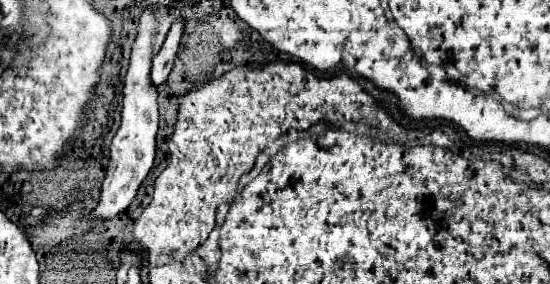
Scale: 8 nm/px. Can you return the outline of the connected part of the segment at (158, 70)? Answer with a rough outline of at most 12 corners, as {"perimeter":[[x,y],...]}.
{"perimeter":[[177,19],[153,57],[151,81],[167,81],[185,27]]}

